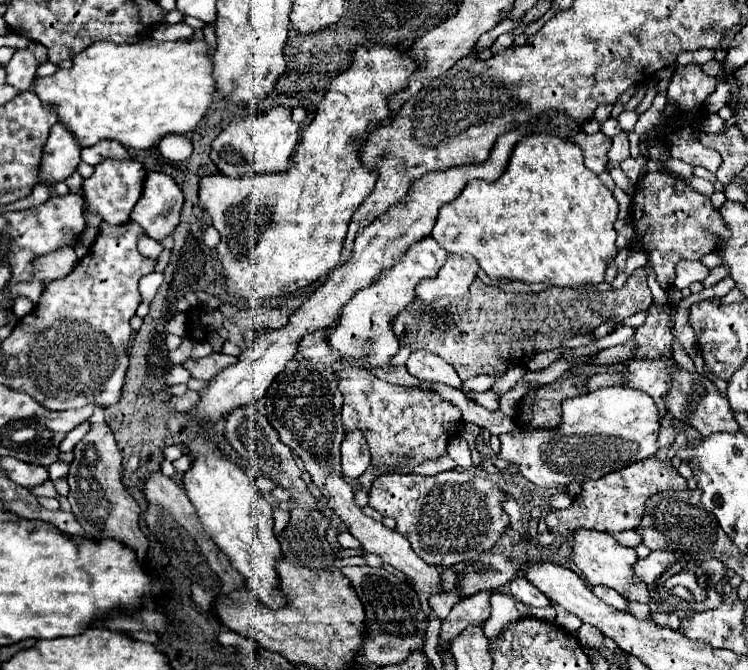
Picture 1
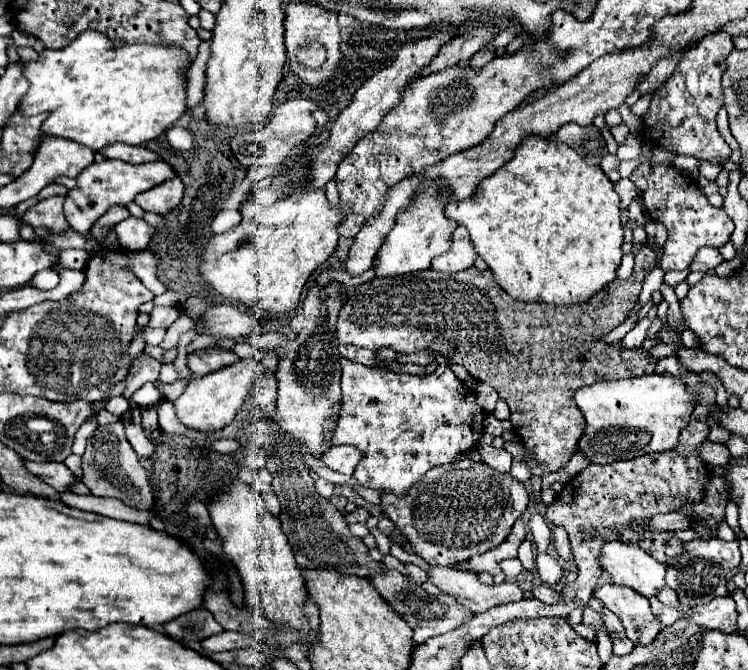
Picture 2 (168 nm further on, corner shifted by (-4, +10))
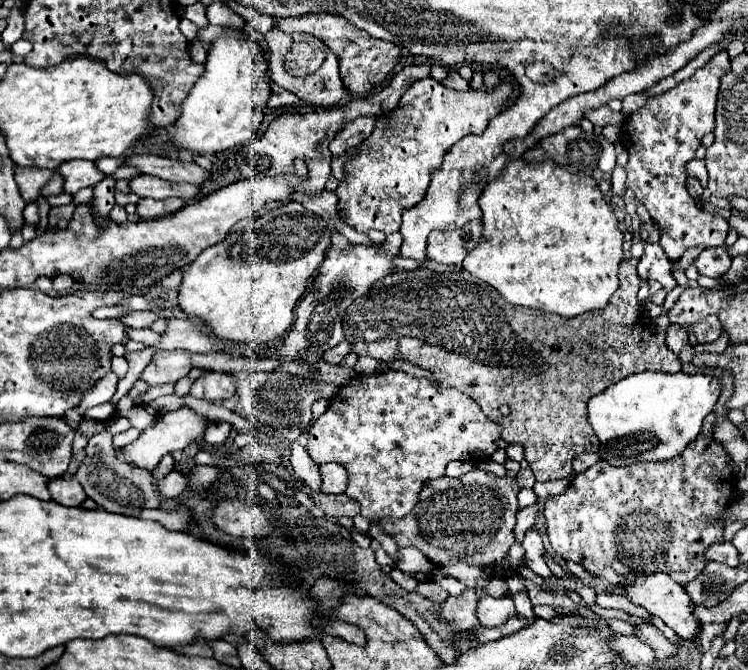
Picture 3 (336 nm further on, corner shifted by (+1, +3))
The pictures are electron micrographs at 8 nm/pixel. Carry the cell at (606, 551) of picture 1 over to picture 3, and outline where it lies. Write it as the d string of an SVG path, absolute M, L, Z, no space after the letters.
M651 573L651 575L641 575L641 577L633 577L631 583L627 585L621 585L623 591L627 593L629 601L635 603L635 605L641 605L645 607L651 615L659 617L667 627L671 627L681 639L693 639L697 629L699 629L699 623L697 619L691 615L691 599L689 595L685 593L683 585L675 583L673 579L669 579L665 573Z

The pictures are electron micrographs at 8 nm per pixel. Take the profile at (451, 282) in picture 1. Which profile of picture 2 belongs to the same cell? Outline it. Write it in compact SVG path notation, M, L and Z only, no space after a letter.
M458 226L452 234L452 244L450 250L442 256L436 256L432 260L432 268L434 270L442 270L442 272L460 272L472 266L472 262L476 260L476 252L470 244L470 236L466 226Z

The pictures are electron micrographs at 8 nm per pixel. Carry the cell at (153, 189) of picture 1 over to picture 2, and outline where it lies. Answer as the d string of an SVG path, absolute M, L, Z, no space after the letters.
M174 178L152 190L146 190L144 194L138 194L138 198L134 198L134 200L146 212L168 214L170 210L174 210L174 206L178 206L178 202L182 200L182 194L184 194L182 180Z

